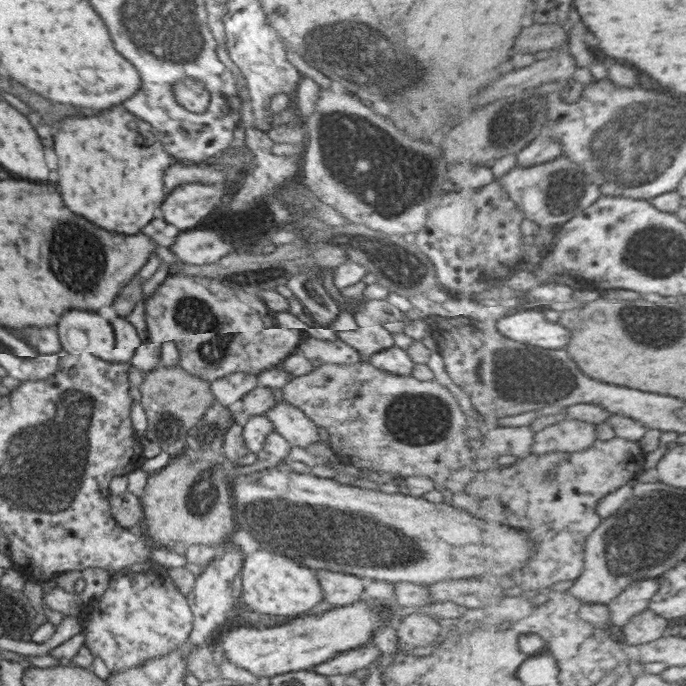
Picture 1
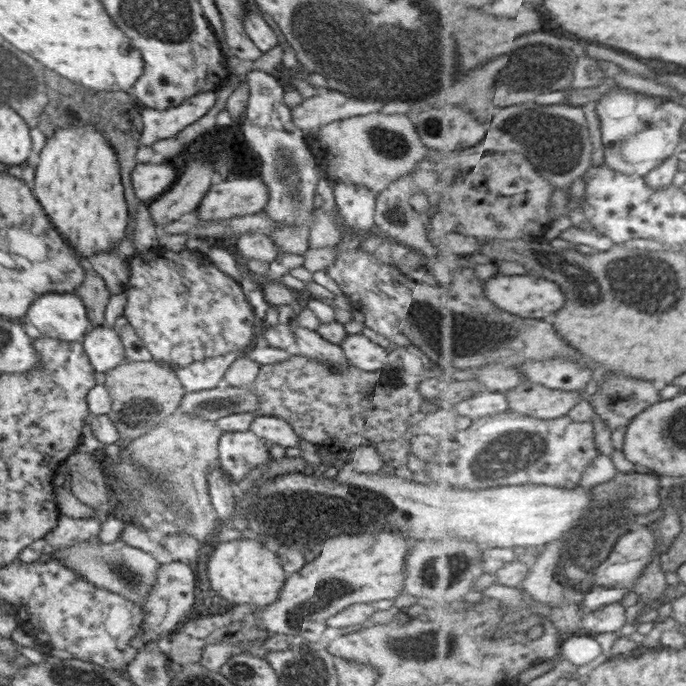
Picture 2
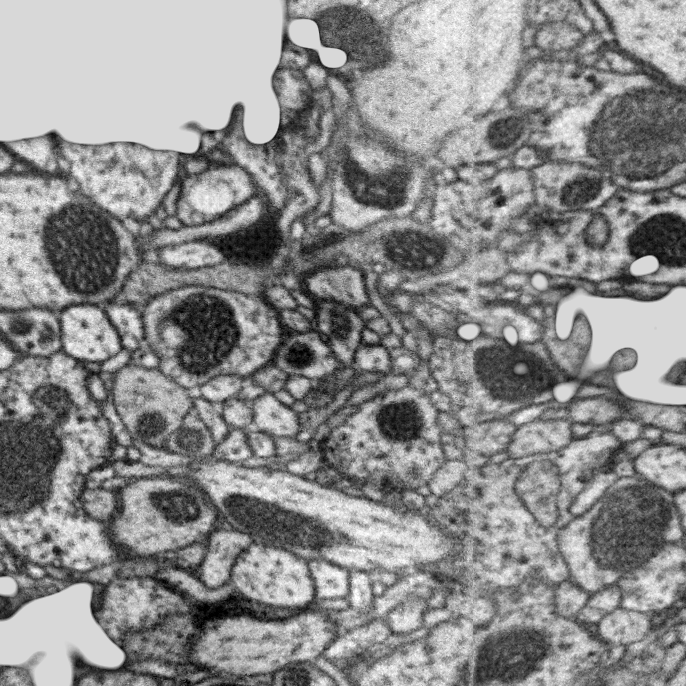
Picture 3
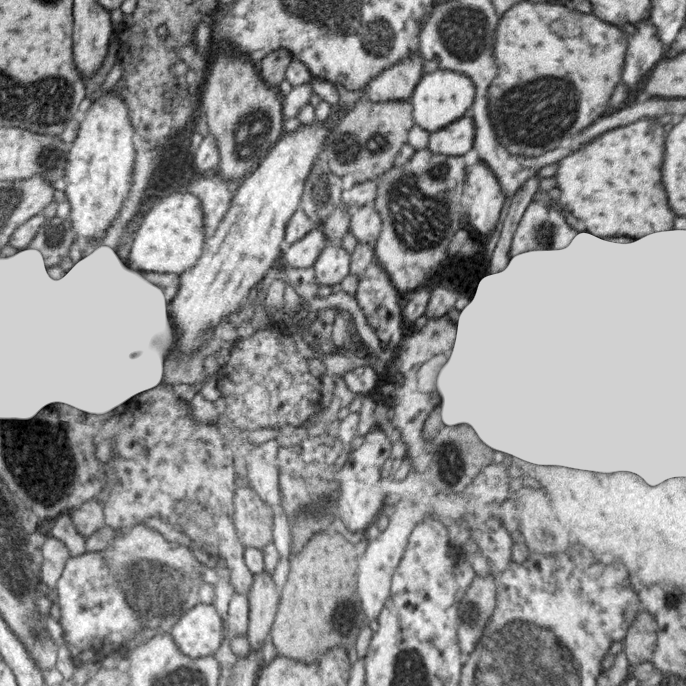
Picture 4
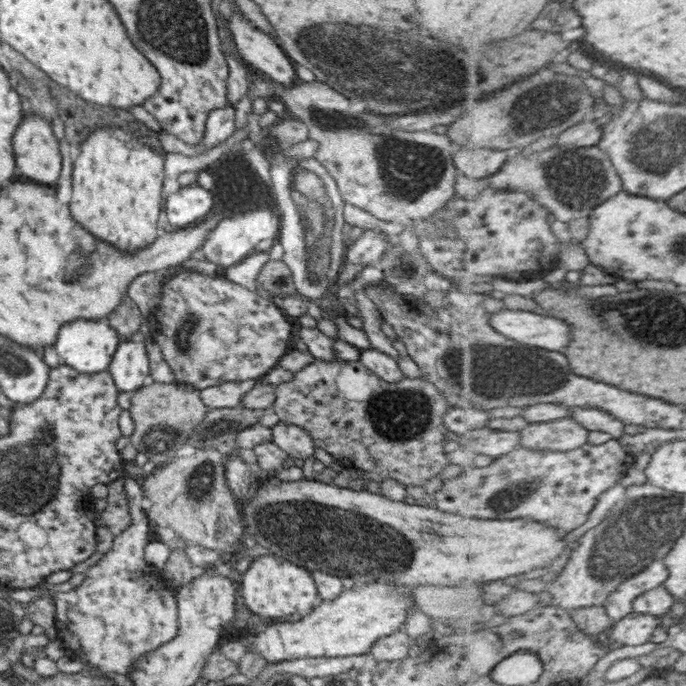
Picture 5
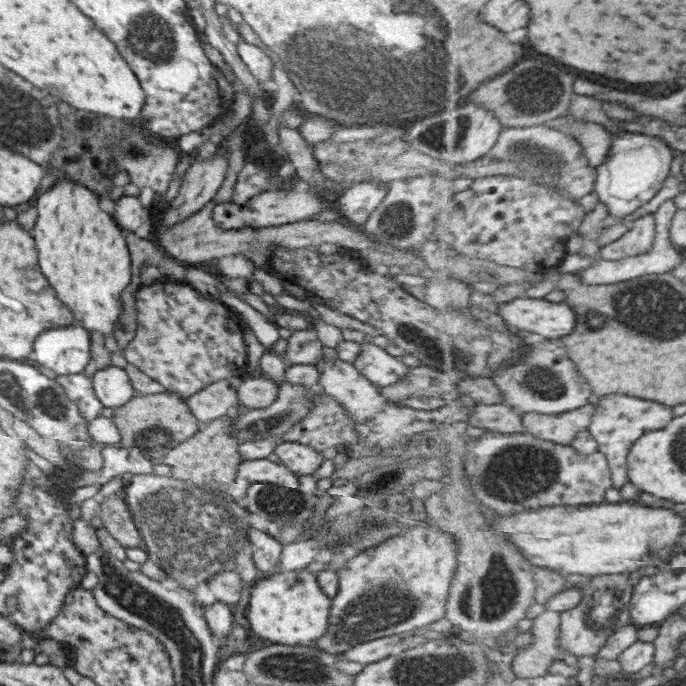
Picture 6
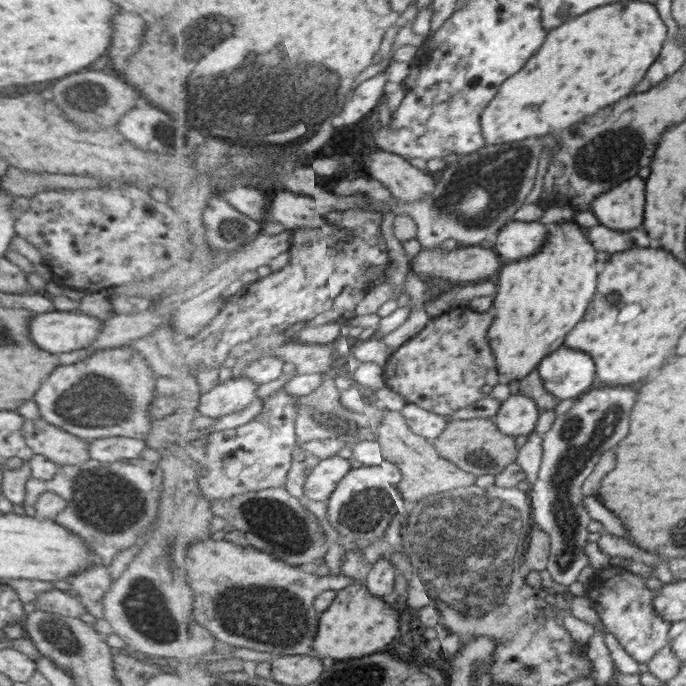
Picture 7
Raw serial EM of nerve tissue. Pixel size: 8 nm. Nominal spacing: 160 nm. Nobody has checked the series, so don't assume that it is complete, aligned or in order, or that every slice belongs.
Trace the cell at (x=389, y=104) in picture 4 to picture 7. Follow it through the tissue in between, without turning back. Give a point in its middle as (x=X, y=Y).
(x=479, y=446)

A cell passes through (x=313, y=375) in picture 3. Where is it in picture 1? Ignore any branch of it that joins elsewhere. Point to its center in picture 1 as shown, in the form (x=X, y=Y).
(x=334, y=352)

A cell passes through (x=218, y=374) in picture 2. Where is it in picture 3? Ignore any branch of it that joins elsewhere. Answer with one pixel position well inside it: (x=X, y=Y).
(x=223, y=388)

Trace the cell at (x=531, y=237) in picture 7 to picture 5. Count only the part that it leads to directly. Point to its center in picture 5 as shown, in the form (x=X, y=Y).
(x=184, y=208)

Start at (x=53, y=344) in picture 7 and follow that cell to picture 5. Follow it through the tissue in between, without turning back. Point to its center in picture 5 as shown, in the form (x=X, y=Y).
(x=550, y=335)

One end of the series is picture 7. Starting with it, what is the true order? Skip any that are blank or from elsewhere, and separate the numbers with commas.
7, 6, 2, 5, 1, 3, 4

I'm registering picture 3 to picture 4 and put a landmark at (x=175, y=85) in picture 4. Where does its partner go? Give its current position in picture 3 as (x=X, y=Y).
(x=126, y=595)

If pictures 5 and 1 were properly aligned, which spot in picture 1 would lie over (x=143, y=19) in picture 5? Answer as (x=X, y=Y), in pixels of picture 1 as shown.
(x=131, y=26)

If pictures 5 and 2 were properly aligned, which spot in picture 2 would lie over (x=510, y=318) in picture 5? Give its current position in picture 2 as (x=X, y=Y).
(x=488, y=280)

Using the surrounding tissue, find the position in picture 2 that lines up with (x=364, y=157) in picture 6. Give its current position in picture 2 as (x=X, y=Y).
(x=364, y=140)

